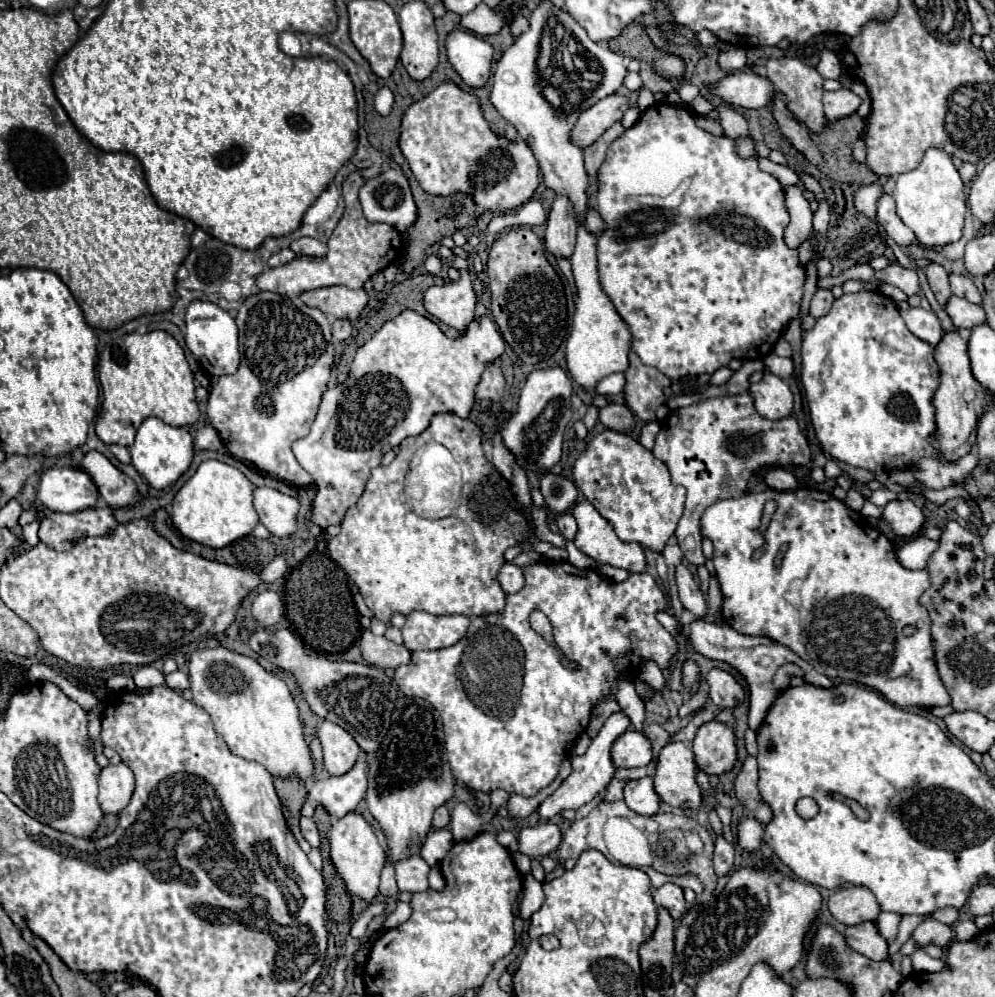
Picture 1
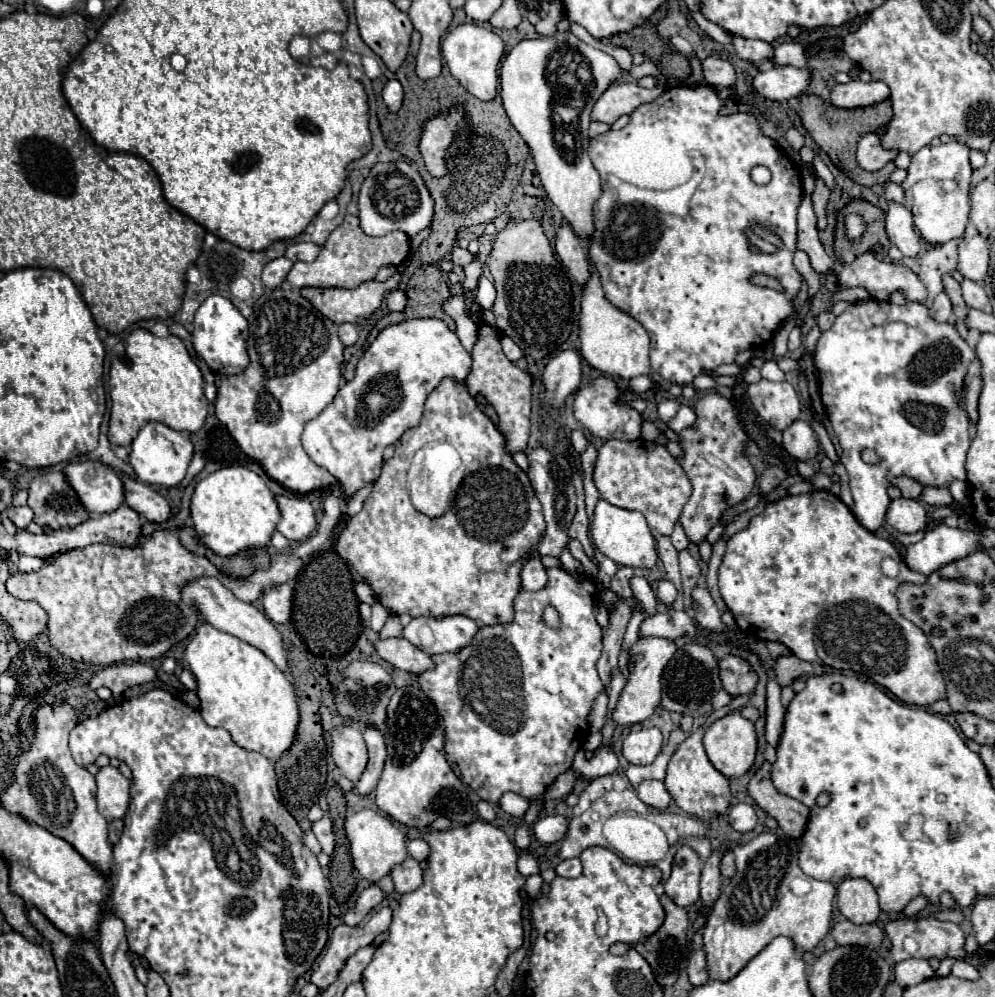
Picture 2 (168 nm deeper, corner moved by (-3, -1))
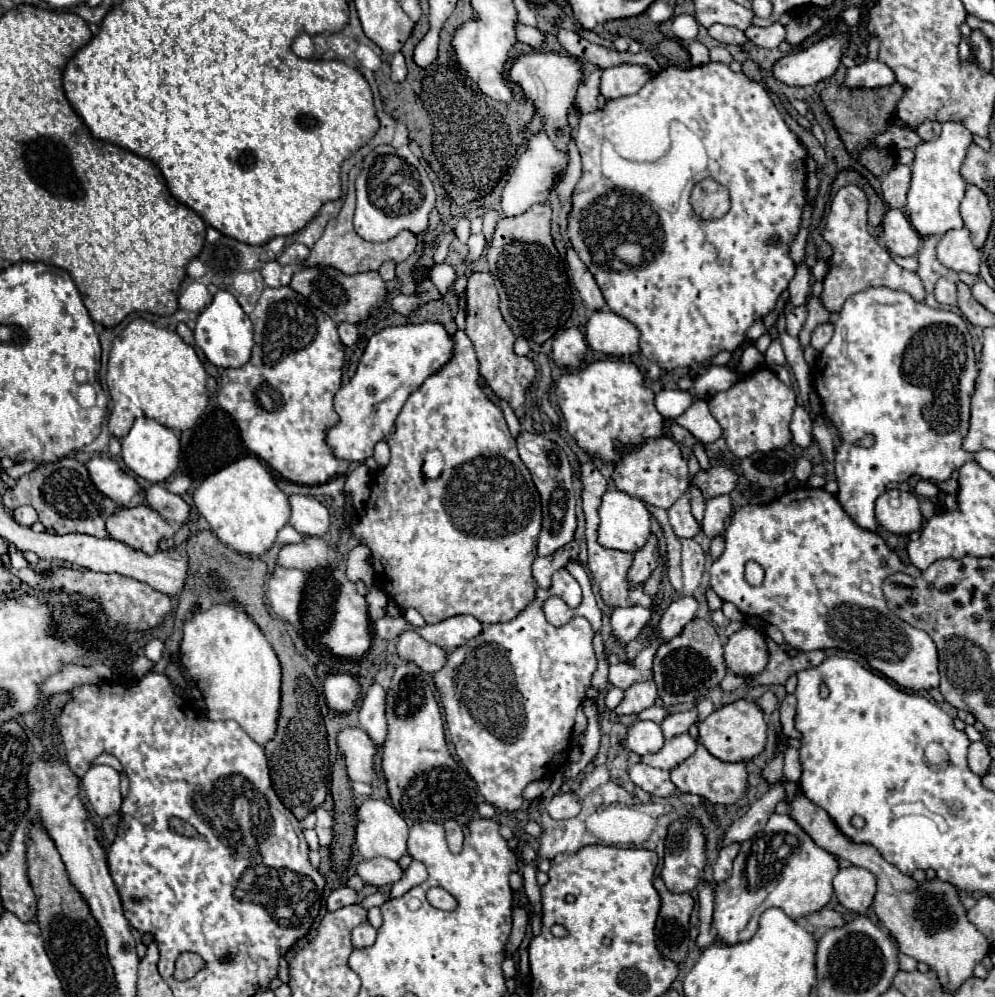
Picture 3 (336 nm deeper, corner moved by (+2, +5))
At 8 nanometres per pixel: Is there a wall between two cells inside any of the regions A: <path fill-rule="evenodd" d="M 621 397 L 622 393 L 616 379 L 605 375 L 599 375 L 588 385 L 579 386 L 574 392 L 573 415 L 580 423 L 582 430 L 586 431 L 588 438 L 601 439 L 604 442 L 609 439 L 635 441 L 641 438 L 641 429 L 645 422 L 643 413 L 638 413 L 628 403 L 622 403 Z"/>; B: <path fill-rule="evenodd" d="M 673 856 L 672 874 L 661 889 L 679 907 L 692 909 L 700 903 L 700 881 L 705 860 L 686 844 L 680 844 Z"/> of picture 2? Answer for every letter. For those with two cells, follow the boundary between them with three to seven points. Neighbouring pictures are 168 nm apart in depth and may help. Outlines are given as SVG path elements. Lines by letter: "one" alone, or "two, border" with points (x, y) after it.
A: one
B: one

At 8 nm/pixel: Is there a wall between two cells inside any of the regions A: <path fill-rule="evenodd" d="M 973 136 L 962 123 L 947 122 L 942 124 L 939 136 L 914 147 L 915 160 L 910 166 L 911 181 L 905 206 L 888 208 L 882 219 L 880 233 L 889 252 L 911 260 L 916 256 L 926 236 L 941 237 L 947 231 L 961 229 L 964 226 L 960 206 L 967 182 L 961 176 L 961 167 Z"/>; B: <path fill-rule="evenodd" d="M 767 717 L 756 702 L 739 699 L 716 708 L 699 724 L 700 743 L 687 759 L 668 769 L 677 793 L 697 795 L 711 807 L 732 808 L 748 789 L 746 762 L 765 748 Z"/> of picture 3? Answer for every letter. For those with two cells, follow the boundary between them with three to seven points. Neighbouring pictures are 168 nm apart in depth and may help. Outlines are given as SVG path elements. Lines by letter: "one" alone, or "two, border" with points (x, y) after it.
A: two, border (904, 208), (903, 211), (910, 224), (922, 239)
B: two, border (700, 743), (715, 757), (724, 762), (745, 762)

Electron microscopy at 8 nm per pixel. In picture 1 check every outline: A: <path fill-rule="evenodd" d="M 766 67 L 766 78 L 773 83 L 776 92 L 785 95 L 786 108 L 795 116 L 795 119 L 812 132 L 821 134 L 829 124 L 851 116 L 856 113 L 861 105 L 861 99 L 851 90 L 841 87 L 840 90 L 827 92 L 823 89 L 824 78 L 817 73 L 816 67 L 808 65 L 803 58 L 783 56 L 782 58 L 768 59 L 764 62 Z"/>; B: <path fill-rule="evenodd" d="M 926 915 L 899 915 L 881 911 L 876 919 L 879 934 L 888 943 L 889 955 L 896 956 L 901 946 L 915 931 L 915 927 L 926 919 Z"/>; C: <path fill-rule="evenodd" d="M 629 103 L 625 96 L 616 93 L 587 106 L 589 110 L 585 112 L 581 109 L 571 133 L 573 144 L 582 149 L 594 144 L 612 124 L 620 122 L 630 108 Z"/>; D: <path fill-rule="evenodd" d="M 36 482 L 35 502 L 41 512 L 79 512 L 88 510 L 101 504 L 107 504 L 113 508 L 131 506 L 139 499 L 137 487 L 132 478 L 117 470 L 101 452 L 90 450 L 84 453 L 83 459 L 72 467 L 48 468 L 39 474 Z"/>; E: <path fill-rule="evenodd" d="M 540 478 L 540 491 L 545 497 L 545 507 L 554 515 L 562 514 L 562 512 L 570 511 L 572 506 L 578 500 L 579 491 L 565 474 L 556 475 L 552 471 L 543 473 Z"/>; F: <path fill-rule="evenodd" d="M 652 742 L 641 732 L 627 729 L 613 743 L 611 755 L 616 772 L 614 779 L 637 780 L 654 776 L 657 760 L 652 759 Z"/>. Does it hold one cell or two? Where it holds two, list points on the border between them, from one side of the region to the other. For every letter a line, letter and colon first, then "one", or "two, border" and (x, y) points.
A: two, border (824, 91), (821, 94), (821, 103), (822, 111), (827, 121)
B: two, border (902, 915), (897, 926), (897, 935), (888, 943)
C: one
D: two, border (72, 467), (82, 469), (91, 479), (96, 488), (99, 502)
E: one
F: two, border (652, 760), (646, 765), (616, 769)

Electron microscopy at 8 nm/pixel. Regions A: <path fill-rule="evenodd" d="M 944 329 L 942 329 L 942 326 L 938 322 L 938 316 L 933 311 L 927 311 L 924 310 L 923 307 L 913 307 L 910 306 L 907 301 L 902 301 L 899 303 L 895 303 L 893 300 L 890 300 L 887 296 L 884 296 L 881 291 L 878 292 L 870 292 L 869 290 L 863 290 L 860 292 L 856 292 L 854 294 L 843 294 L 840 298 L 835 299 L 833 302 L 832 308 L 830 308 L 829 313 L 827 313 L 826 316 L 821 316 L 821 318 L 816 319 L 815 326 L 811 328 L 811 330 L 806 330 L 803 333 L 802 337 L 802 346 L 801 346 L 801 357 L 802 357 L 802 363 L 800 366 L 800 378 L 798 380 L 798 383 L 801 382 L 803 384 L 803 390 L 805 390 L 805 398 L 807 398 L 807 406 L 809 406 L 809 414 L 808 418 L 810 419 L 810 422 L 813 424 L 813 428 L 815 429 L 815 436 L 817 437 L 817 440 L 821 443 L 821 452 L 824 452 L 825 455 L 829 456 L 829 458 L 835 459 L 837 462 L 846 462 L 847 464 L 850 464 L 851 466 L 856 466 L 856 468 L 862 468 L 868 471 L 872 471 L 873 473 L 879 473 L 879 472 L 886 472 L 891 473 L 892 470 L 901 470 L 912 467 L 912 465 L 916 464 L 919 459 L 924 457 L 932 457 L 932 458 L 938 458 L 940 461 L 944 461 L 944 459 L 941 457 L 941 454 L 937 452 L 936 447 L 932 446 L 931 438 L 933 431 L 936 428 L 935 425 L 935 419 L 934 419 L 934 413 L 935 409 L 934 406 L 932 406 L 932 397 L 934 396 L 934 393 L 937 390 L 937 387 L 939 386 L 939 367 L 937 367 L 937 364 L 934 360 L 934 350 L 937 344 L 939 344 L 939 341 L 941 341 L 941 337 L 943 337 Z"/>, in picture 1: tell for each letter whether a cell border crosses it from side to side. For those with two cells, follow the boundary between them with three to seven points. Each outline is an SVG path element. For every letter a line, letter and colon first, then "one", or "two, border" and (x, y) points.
A: two, border (896, 304), (900, 317), (906, 327), (914, 335), (927, 341), (934, 347)

